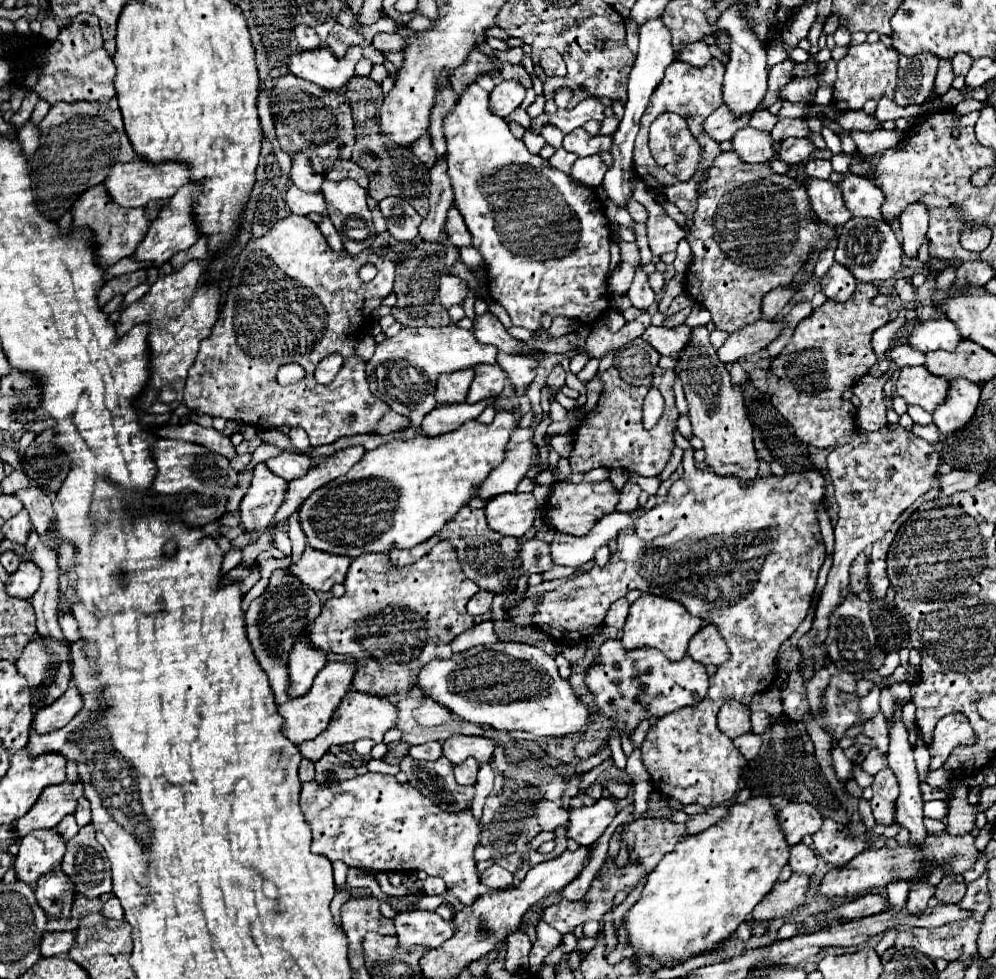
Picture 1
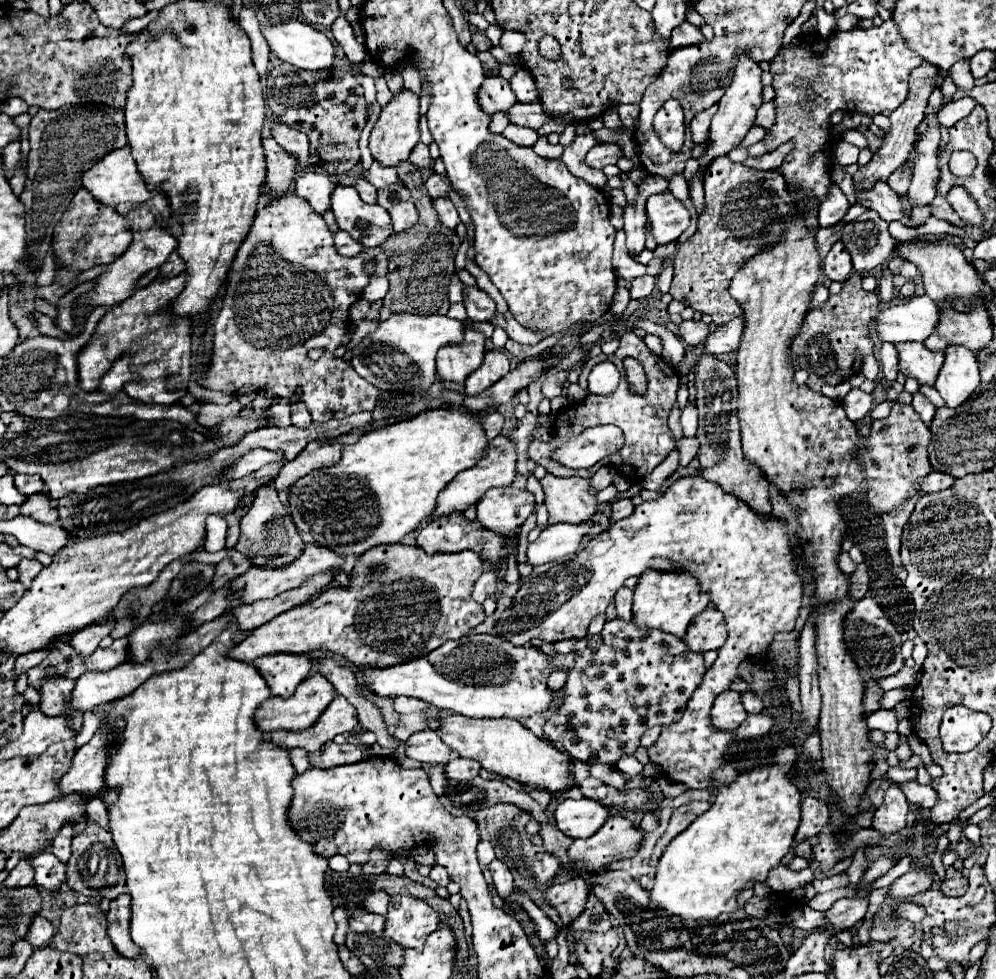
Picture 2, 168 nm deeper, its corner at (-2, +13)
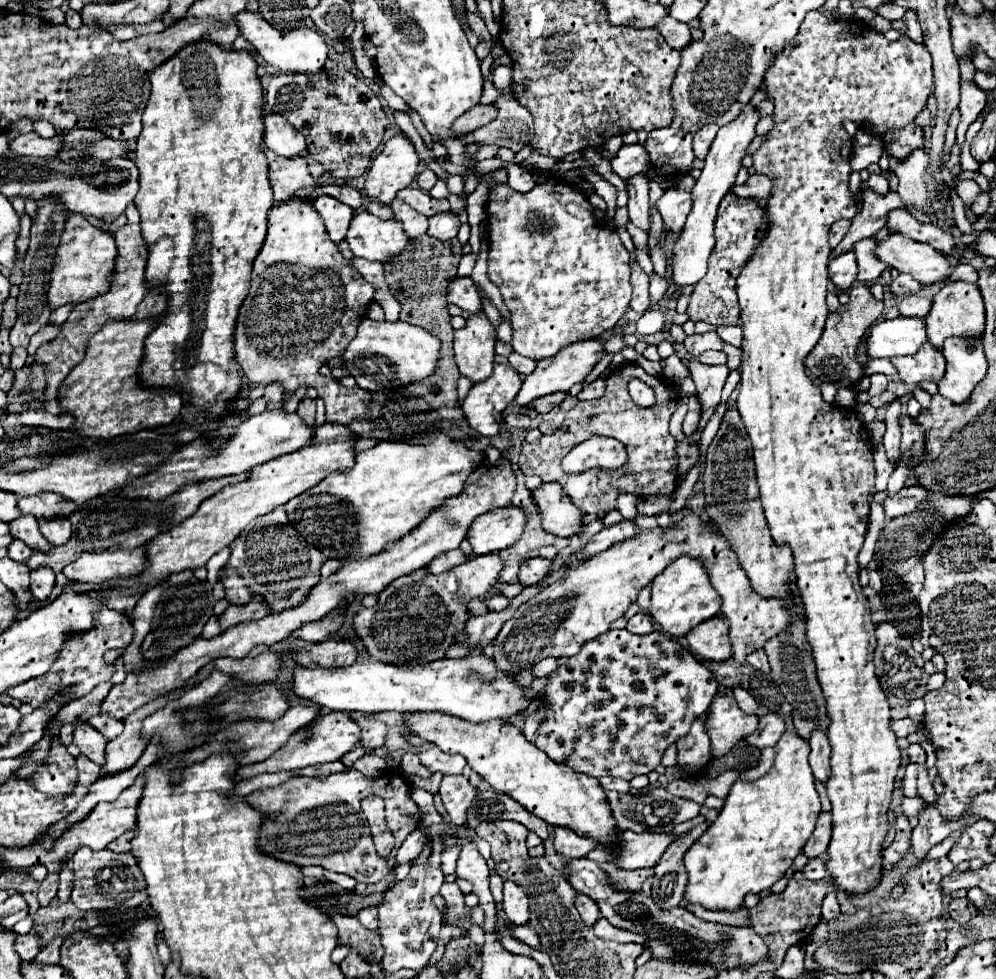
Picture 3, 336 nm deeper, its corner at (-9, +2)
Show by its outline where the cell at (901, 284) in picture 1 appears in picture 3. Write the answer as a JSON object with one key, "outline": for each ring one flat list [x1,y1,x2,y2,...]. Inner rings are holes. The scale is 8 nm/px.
{"outline":[[911,295,911,297,905,297,899,301,899,311,901,315,907,315,907,317,913,317,913,315,921,315,925,317,931,309,931,301,925,299,925,297,917,297,917,295]]}

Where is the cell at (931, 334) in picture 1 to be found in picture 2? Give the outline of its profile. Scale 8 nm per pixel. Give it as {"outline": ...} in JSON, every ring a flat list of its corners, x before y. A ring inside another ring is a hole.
{"outline":[[926,294,902,304,890,304,876,316,876,332,882,342,924,342,936,328,938,304]]}

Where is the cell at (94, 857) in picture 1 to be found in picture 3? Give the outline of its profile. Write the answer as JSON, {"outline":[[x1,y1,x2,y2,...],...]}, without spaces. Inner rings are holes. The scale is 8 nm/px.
{"outline":[[85,847,75,853,75,857,69,861,69,867,75,873,75,887,71,893,71,901,79,909,97,909,97,911,133,909,147,899,143,875,139,873,135,857,129,853,113,853,107,849,91,851]]}

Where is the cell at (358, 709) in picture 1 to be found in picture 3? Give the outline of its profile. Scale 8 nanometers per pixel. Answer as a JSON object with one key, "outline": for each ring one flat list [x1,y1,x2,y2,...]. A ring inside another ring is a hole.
{"outline":[[329,711,319,715,319,719,315,719,311,725,299,729,297,733,293,733,289,737,289,741,275,751,271,757,267,757,265,761,259,763,251,763,247,767,241,767,237,773,237,779,251,779,259,773,275,773,275,771,295,771,295,769,303,769,309,765,319,765,319,763,327,763,327,761,337,761,341,759,347,751,351,751,361,739,361,729,359,725,349,717,349,713,337,713,337,711]]}

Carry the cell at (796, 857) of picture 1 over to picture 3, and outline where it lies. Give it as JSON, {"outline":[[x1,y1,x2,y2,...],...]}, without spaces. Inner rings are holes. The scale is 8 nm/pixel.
{"outline":[[821,857,809,859,809,863,803,867,803,875,805,875,805,879,813,879,813,881,825,879,827,877,827,869,825,869,823,859]]}

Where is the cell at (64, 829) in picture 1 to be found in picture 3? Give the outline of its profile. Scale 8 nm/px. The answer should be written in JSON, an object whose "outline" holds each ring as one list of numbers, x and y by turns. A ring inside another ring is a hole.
{"outline":[[65,863,59,871,59,891,57,891,57,897,61,901,67,901,69,895,71,895,71,889,73,889,73,871,69,869,69,865]]}

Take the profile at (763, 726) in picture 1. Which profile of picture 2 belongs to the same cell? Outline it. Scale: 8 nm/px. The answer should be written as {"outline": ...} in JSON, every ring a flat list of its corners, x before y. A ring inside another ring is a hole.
{"outline":[[750,690,742,692,742,704,744,704,746,712,750,712,750,714,762,712,762,700,758,696,754,696,754,692,750,692]]}

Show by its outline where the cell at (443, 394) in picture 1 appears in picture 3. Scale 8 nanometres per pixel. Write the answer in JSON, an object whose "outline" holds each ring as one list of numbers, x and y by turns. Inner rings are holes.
{"outline":[[481,315,467,317,467,325,455,331,455,363,459,373,473,383,487,379,493,371,495,359,495,329,491,327,489,319]]}

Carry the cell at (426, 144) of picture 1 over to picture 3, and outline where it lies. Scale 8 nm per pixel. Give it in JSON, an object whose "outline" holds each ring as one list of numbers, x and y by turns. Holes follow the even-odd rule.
{"outline":[[423,167,421,173,417,175,417,185,419,185,421,189,425,189,425,191,429,191,429,189,435,185,435,181,437,181,437,175,435,175,429,167]]}

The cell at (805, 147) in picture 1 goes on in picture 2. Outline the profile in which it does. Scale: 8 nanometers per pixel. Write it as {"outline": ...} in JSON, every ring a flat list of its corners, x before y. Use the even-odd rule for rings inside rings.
{"outline":[[782,144,782,146,780,146,776,152,772,152,772,154,762,154,762,156,758,156,758,158,746,158,746,160,744,160,744,166,756,168,756,170,776,170,776,168,780,168,784,156,788,154,788,148,790,148,790,144]]}

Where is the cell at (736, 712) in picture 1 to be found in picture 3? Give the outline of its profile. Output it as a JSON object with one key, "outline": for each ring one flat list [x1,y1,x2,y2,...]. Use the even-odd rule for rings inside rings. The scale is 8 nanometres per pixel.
{"outline":[[715,697,709,707,707,733,711,739,711,753,725,755,737,741,755,731,757,715,747,715,739,709,733,697]]}

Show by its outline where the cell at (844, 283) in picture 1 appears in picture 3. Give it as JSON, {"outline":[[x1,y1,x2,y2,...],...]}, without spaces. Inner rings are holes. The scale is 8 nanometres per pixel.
{"outline":[[847,251,829,263,829,279,839,287,839,289,849,289,857,281,857,263,855,263,855,253]]}

